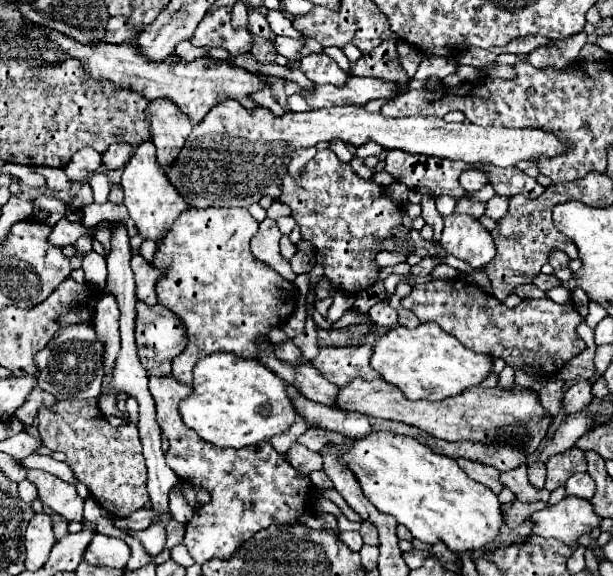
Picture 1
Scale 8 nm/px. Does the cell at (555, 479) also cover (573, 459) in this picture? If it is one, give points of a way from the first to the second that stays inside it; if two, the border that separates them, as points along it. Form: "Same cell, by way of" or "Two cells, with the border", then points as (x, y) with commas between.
Same cell, by way of (572, 469)

